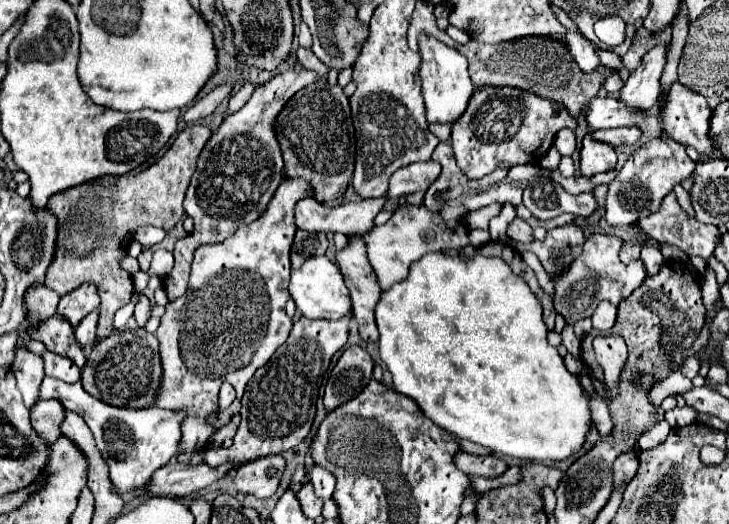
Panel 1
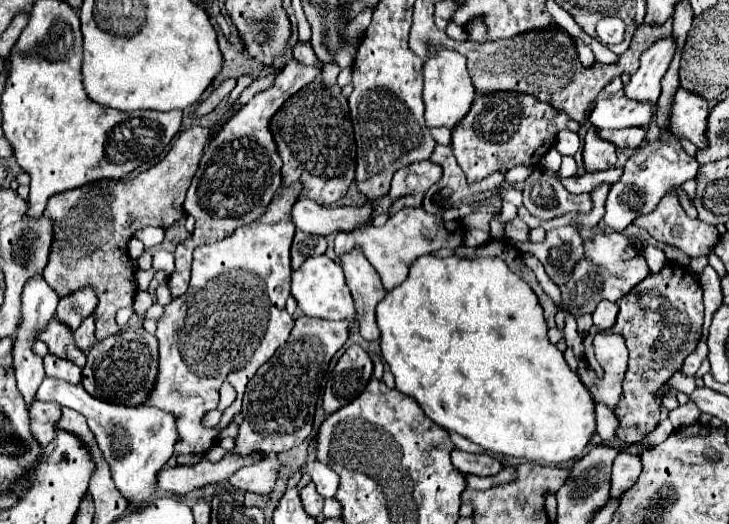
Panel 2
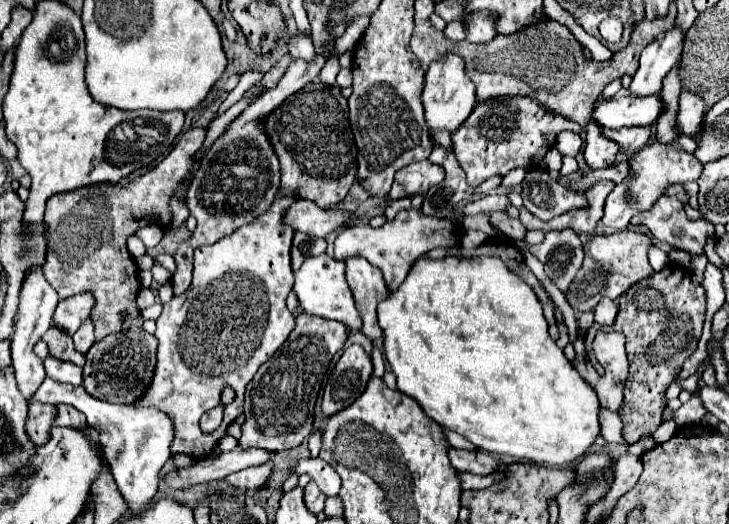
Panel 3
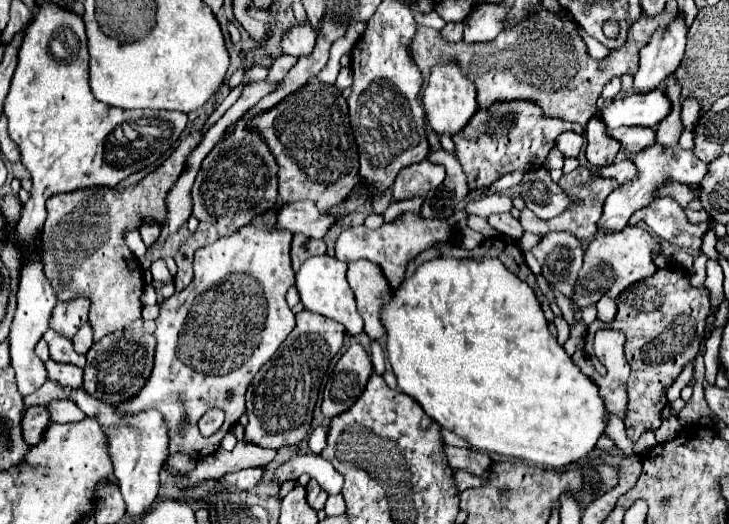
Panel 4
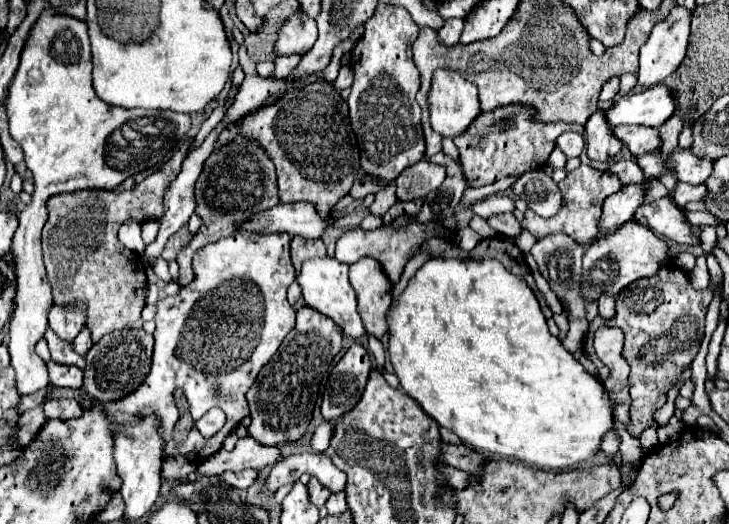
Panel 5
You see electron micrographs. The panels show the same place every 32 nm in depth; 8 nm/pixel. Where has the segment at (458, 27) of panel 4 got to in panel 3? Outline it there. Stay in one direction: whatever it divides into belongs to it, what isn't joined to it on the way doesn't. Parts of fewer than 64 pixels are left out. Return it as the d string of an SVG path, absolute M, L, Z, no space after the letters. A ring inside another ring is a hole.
M450 22L446 28L444 28L444 36L448 38L448 40L454 40L454 42L458 42L458 40L464 40L464 24L462 22Z

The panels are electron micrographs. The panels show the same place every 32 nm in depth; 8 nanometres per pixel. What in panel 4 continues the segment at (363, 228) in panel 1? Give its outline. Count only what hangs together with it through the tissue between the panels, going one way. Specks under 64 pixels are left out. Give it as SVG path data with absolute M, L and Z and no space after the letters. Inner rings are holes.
M292 202L276 210L276 228L292 234L322 238L334 222L332 214L320 214L312 202Z

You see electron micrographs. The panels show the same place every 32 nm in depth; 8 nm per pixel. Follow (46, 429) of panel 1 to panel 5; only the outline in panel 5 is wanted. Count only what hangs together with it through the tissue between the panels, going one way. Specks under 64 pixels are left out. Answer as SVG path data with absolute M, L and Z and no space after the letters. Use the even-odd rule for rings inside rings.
M42 406L32 408L32 410L24 412L24 414L20 414L18 424L16 424L16 434L14 434L16 442L18 442L20 446L30 444L30 442L34 440L36 432L42 428L44 422L46 422L46 416L44 416L44 412L42 412Z

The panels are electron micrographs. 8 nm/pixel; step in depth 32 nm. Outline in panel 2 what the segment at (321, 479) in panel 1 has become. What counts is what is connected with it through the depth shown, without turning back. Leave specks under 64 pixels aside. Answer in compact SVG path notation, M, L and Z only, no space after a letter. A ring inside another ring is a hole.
M320 460L304 462L304 464L300 466L300 470L312 478L312 482L314 482L316 488L318 488L318 492L320 492L324 498L330 498L330 496L336 494L336 488L338 488L338 484L340 484L340 478L338 478L336 472L332 472L332 468L328 468L324 462L320 462Z

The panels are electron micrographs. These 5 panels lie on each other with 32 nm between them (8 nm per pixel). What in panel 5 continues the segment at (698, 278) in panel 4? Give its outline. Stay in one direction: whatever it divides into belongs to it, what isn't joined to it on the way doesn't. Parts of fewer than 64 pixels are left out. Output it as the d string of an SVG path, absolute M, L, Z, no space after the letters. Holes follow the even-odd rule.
M706 257L697 258L696 266L691 271L690 283L697 290L704 290L709 287L710 275L706 265Z

